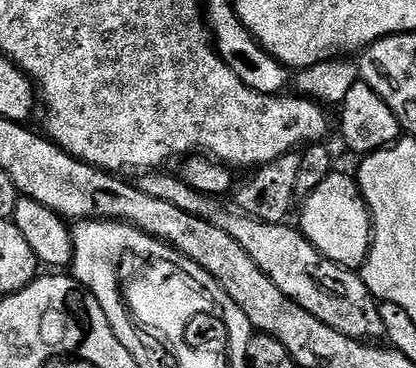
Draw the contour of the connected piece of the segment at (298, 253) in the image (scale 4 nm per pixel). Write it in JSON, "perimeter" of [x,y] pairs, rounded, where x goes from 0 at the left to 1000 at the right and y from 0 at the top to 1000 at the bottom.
{"perimeter":[[[399,462],[344,467],[329,481],[327,497],[363,538],[413,549],[413,560],[490,592],[490,603],[510,603],[510,614],[538,625],[538,636],[558,636],[596,701],[606,701],[606,712],[615,712],[615,723],[625,723],[625,734],[635,734],[635,745],[644,745],[644,755],[654,755],[654,766],[663,766],[663,777],[673,777],[673,788],[692,799],[702,821],[731,832],[731,842],[769,864],[779,886],[798,886],[798,897],[849,924],[909,929],[925,916],[923,880],[909,851],[911,818],[889,796],[868,747],[839,728],[820,728],[786,696],[774,696],[769,679],[760,679],[714,617],[695,620],[688,603],[647,609],[613,598],[608,587],[594,587],[560,563],[541,565],[531,541],[474,522],[438,492],[435,476],[406,478]]]}

